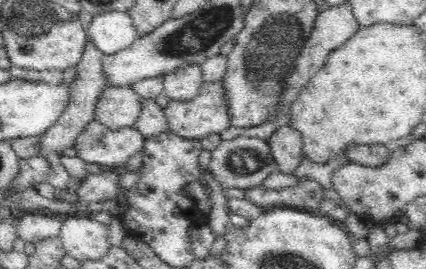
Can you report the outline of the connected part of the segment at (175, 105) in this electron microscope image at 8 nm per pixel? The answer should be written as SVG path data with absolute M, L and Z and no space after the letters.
M221 81L204 82L194 99L186 101L170 100L165 106L164 115L168 119L169 132L178 134L184 139L200 140L208 134L218 133L232 127L225 98L225 87Z

